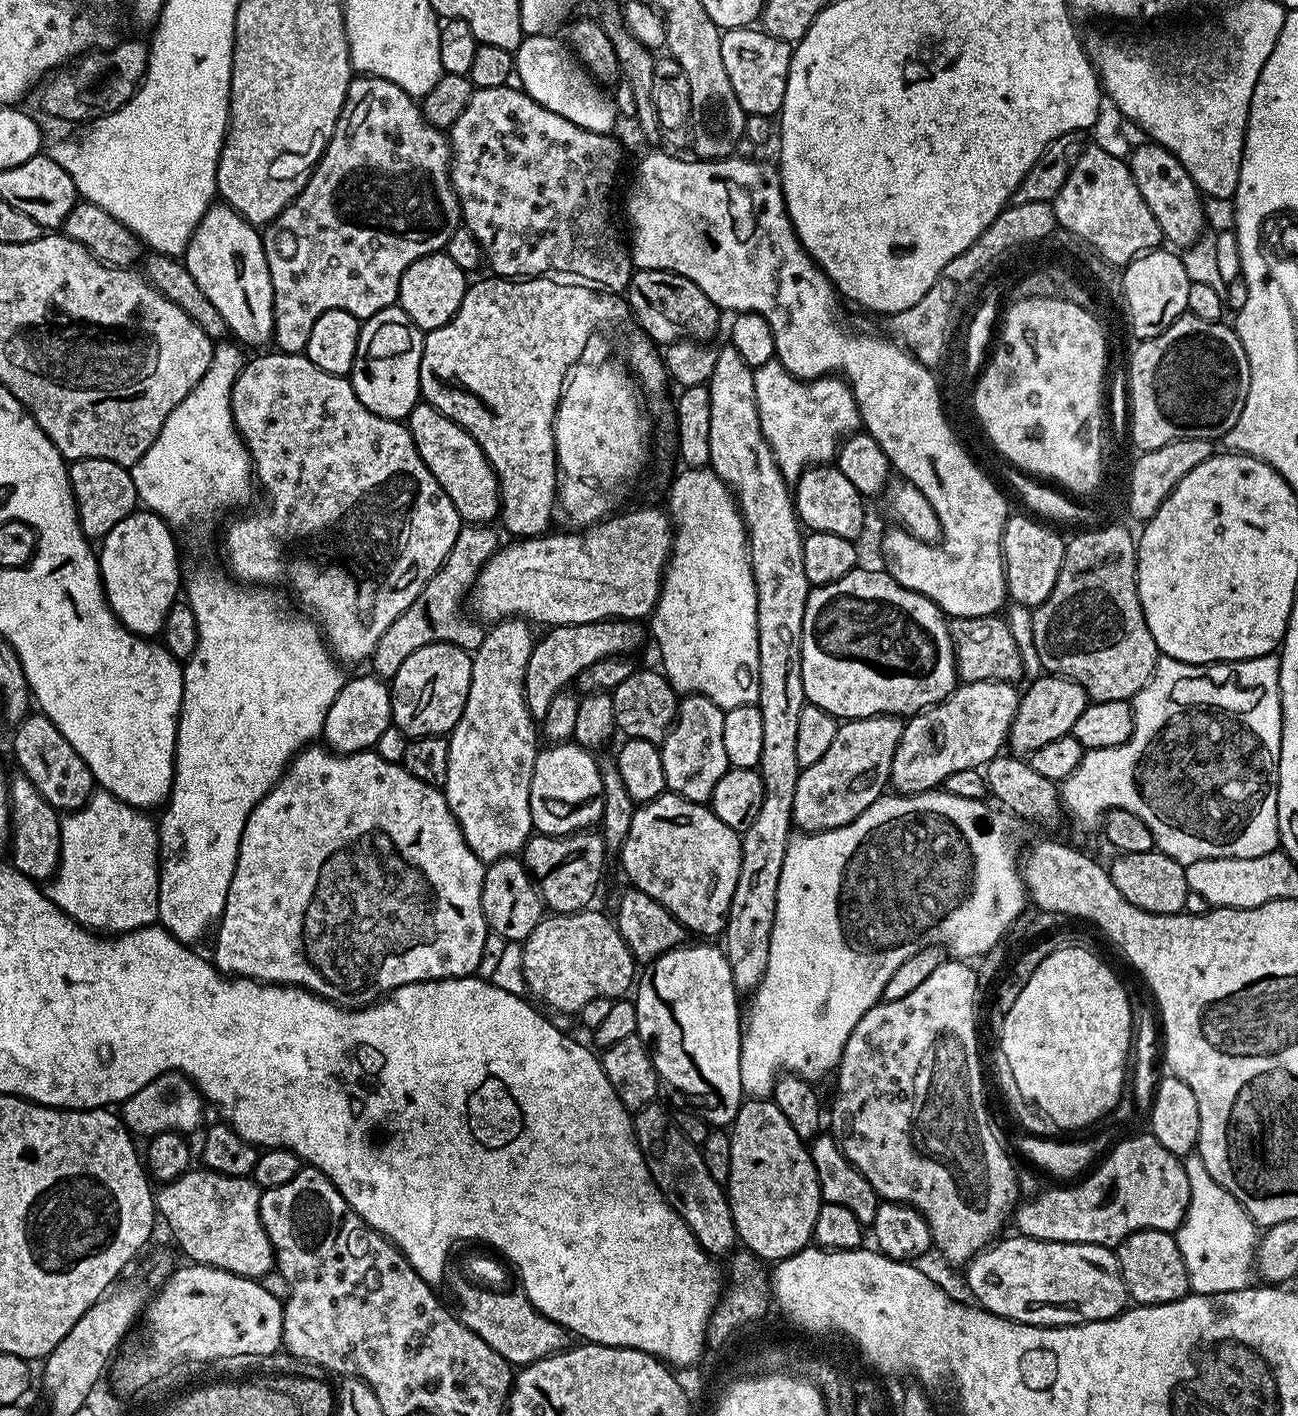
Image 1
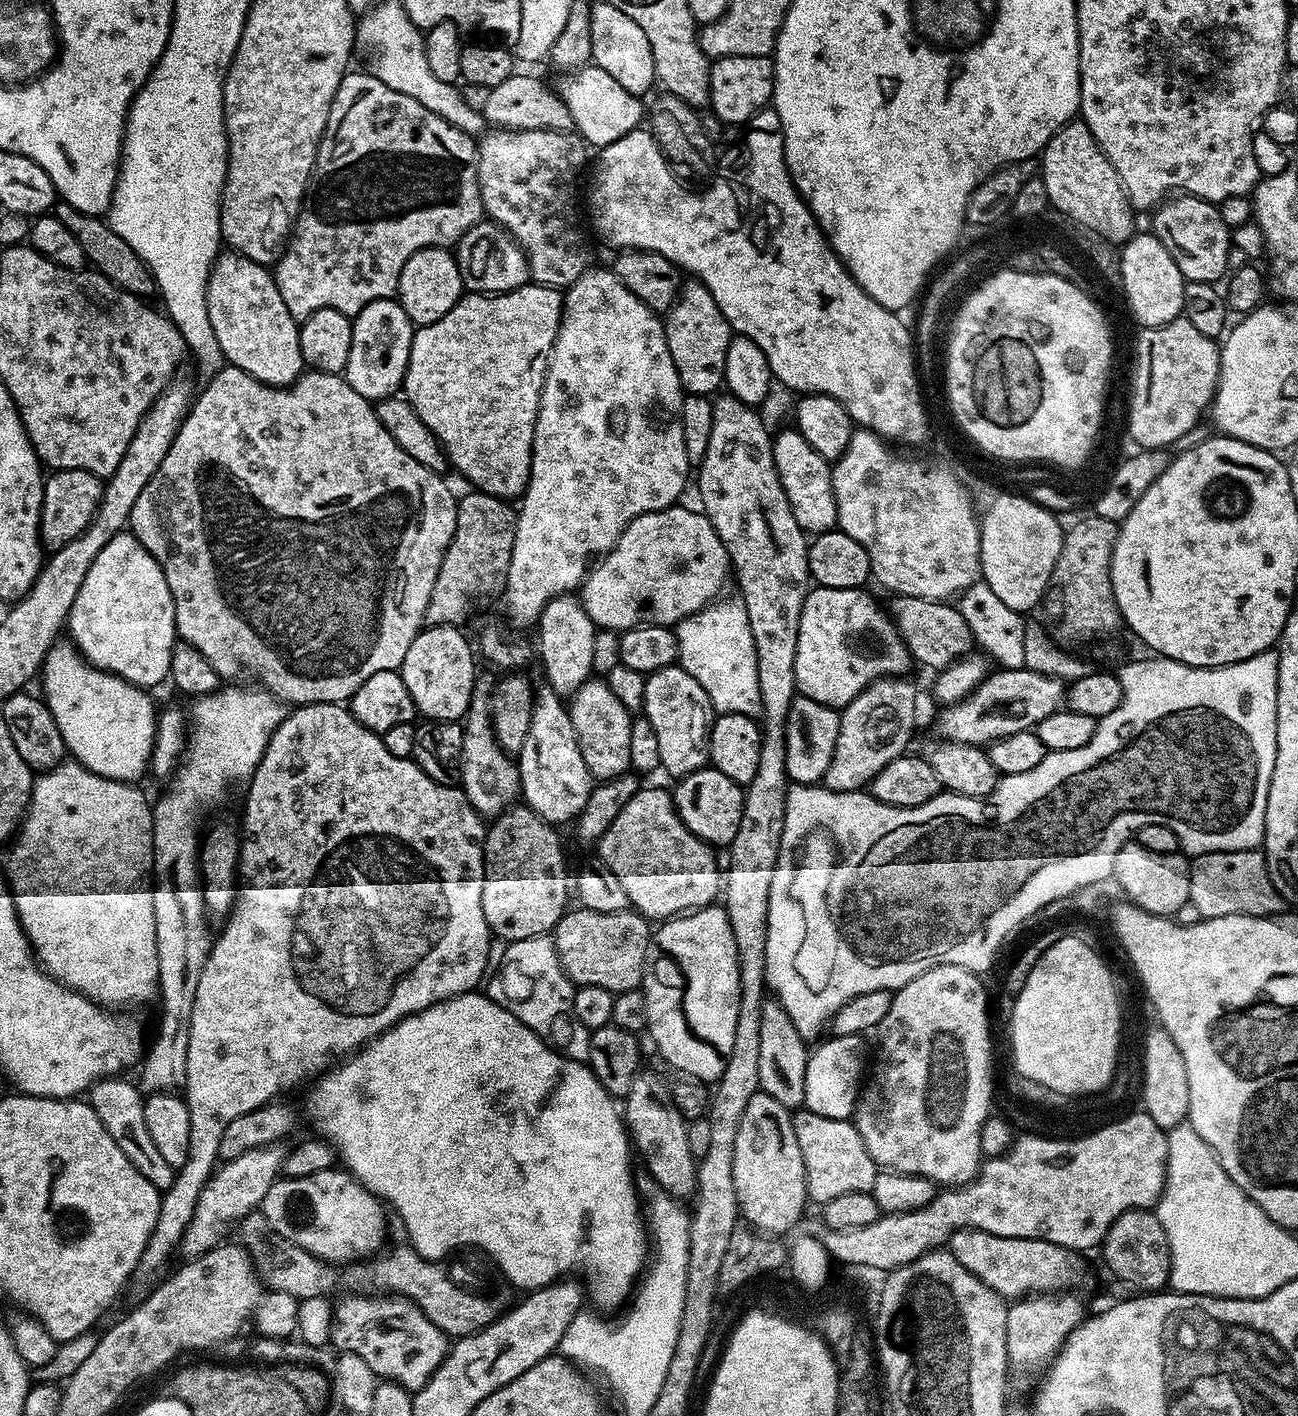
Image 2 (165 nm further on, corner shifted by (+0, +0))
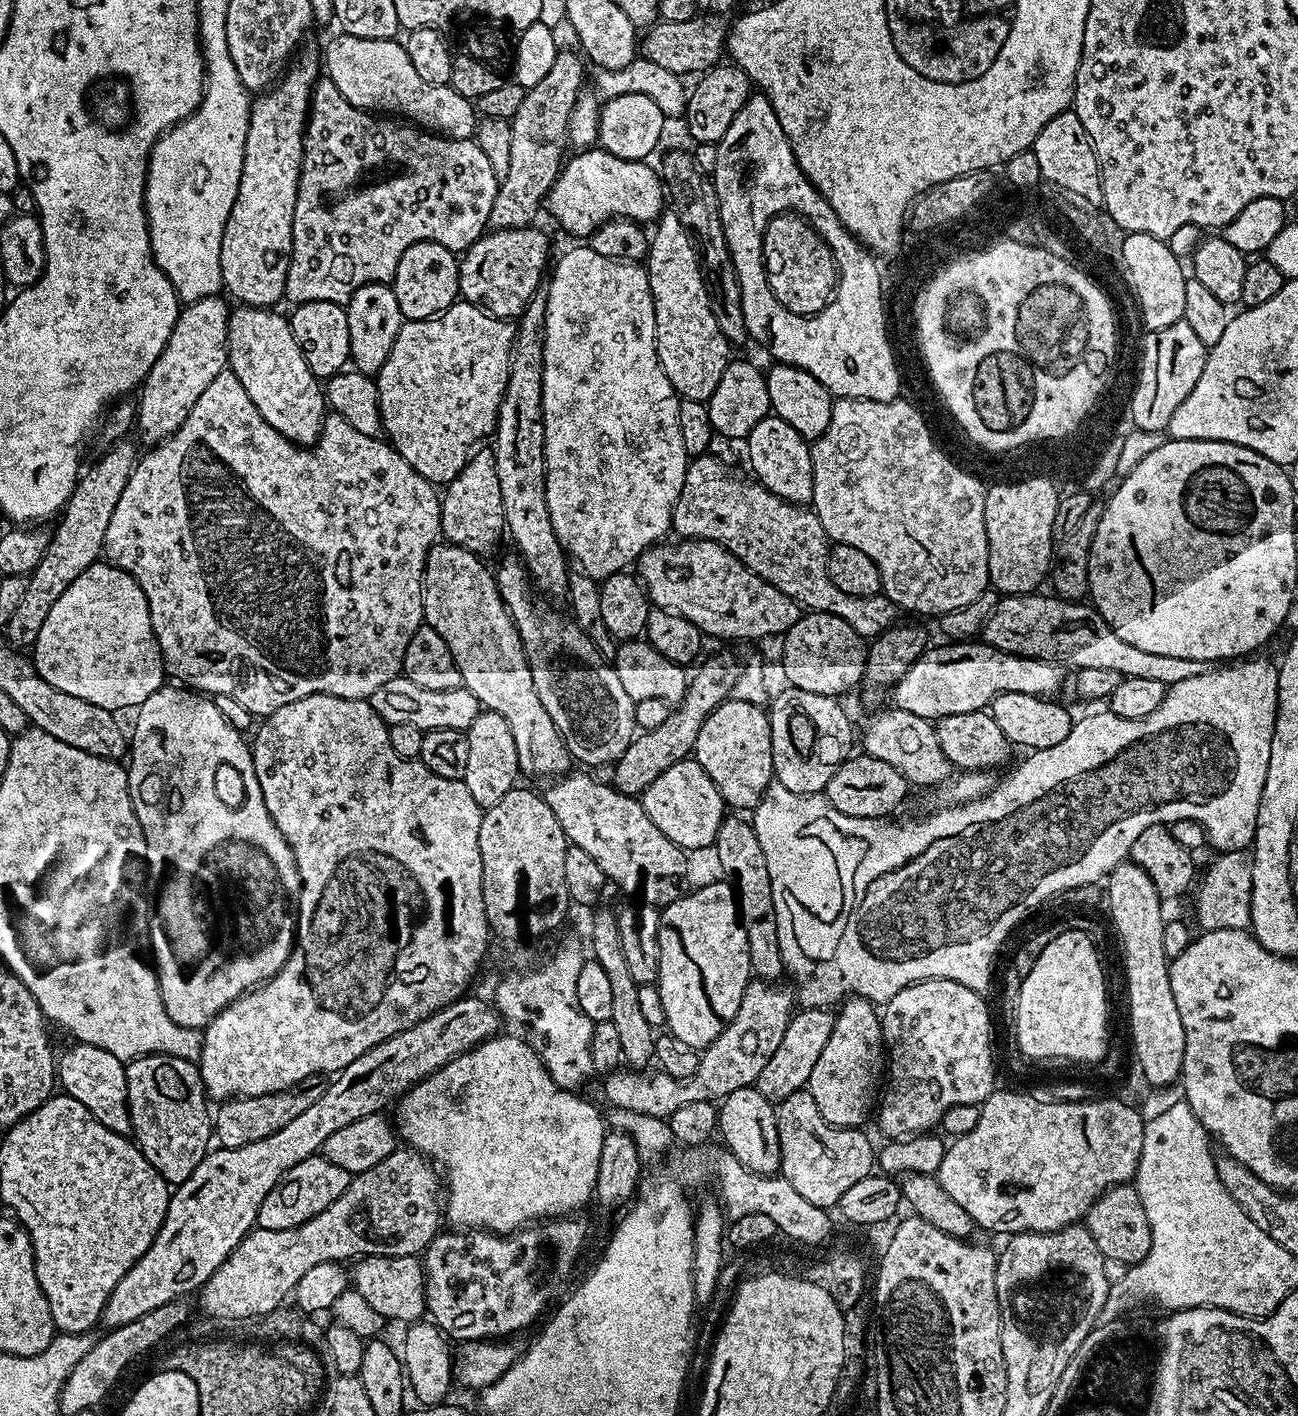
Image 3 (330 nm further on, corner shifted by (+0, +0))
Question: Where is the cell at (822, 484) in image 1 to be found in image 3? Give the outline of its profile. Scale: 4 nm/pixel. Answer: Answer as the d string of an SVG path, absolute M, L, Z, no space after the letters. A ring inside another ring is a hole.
M774 414L766 415L746 438L748 444L748 464L752 467L751 475L766 490L792 504L811 505L814 494L814 470L812 469L812 450L809 441L805 440L790 422Z

